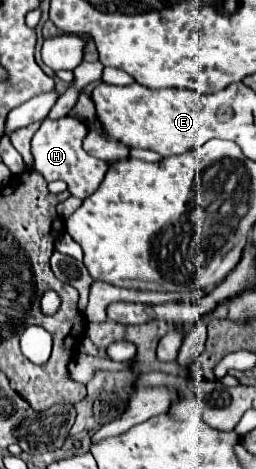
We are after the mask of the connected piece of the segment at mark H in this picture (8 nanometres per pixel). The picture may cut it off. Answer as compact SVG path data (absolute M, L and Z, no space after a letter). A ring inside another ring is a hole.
M64 116L58 120L50 120L46 118L40 128L36 130L34 138L32 138L32 156L34 156L34 170L40 170L40 174L52 182L52 180L64 180L68 184L68 190L72 196L76 198L88 198L104 180L106 172L108 172L108 164L92 158L90 154L84 152L82 142L88 134L88 128L84 122L72 118L72 116Z

